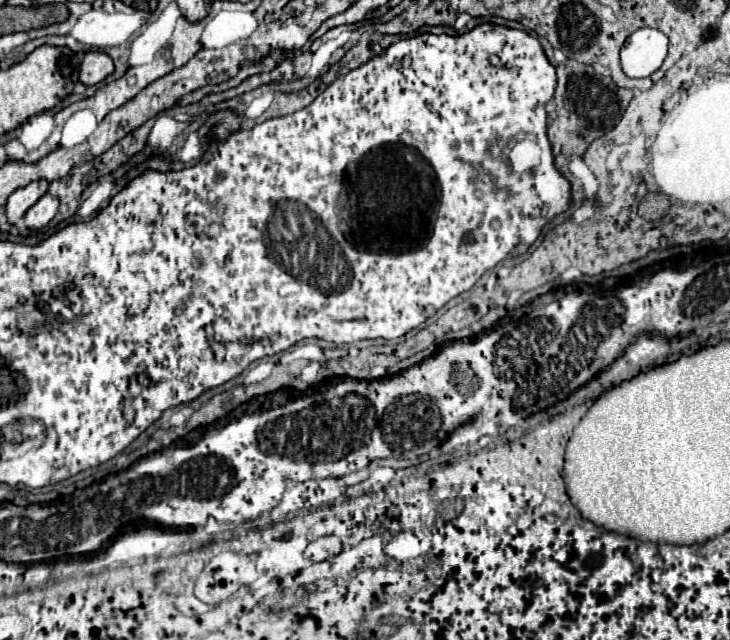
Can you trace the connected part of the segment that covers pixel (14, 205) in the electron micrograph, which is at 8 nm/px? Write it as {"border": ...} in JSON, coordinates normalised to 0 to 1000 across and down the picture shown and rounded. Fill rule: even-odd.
{"border":[[[55,281],[55,284],[44,284],[36,294],[27,294],[22,300],[14,303],[11,319],[8,319],[8,338],[11,338],[11,350],[22,350],[27,341],[33,341],[36,328],[41,322],[47,322],[66,297],[66,284]]]}

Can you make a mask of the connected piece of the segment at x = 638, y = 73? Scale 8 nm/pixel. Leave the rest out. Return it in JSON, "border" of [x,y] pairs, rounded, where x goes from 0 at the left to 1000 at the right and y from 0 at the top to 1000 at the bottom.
{"border":[[[877,44],[852,72],[852,109],[863,122],[885,122],[899,113],[915,88],[915,59],[904,47]]]}

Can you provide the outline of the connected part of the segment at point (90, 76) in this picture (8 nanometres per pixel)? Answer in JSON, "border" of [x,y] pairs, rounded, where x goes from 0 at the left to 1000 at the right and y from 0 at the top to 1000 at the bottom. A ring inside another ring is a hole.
{"border":[[[123,78],[118,81],[112,103],[110,103],[110,128],[115,134],[129,134],[156,116],[156,97],[145,81]]]}

